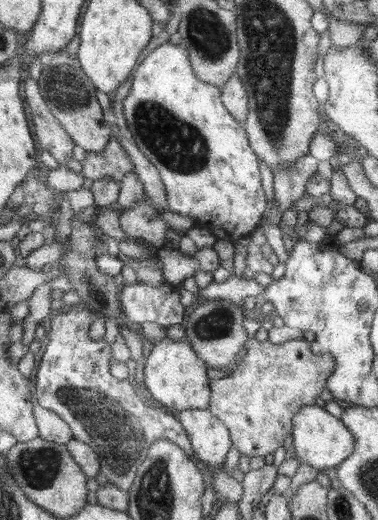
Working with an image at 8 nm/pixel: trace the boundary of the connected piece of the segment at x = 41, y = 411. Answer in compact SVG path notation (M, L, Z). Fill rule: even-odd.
M33 406L33 412L38 426L38 436L43 440L66 445L73 439L70 426L52 410L41 406Z

